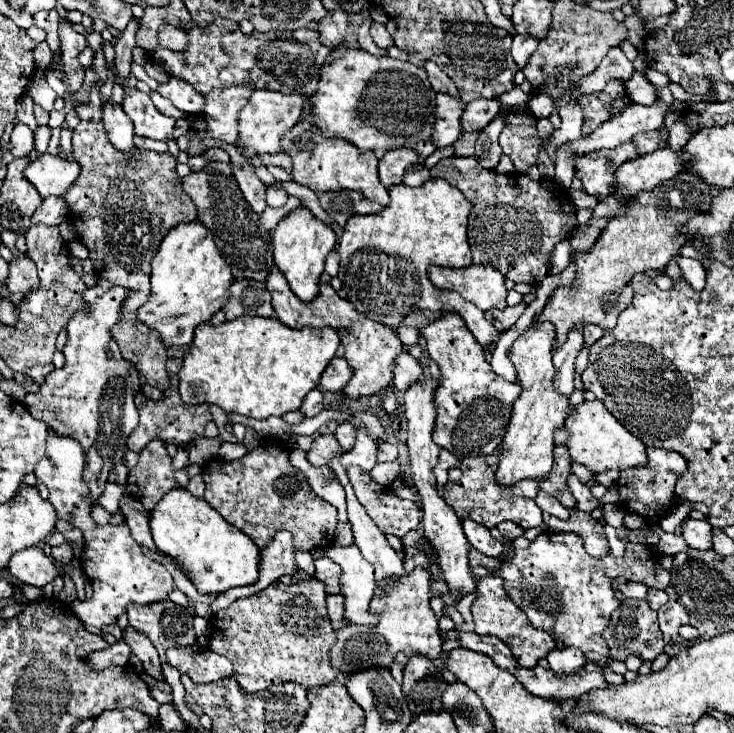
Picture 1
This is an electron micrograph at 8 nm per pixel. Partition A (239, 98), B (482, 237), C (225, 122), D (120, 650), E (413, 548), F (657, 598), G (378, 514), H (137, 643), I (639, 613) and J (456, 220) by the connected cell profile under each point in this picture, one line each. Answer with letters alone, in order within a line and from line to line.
A C
B
D
E
F
G
H
I
J

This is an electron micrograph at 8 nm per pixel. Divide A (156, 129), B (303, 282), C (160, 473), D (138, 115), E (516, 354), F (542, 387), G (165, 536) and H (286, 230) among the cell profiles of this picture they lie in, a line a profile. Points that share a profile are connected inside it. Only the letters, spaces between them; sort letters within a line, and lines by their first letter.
A D
B H
C
E F
G

